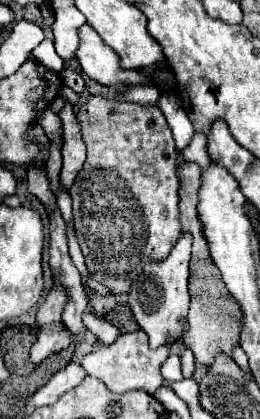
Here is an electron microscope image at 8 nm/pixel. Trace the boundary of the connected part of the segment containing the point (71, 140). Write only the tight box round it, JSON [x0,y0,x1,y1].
[60,100,86,188]

